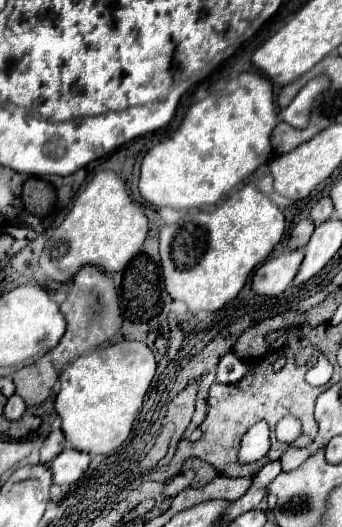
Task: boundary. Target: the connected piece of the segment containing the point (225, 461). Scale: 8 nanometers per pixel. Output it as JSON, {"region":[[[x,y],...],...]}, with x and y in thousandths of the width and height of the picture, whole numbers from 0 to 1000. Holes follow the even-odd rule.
{"region":[[[813,628],[807,636],[795,636],[795,651],[819,651],[819,655],[801,655],[795,666],[784,666],[778,677],[766,677],[766,685],[754,689],[743,708],[719,712],[708,723],[696,723],[684,731],[626,727],[614,734],[614,746],[608,746],[608,787],[591,799],[596,829],[585,837],[561,841],[561,863],[556,867],[579,867],[591,875],[620,879],[637,898],[667,901],[667,905],[743,905],[784,875],[819,871],[848,844],[807,837],[807,829],[795,825],[795,848],[789,848],[784,863],[772,871],[749,875],[749,879],[702,886],[690,867],[696,867],[696,841],[702,841],[708,825],[731,814],[731,806],[743,806],[760,795],[784,799],[789,814],[801,818],[807,803],[825,791],[836,791],[836,787],[860,787],[883,803],[883,825],[871,829],[871,848],[895,848],[895,844],[906,844],[918,837],[918,829],[930,822],[930,810],[924,810],[924,799],[918,799],[918,761],[953,734],[912,734],[912,731],[895,727],[889,708],[901,704],[901,689],[883,693],[883,696],[860,693],[865,670],[877,666],[877,658],[901,658],[906,643],[901,639],[877,643],[871,655],[865,655],[860,643],[848,643],[836,632],[842,628]],[[819,674],[830,674],[842,685],[836,685],[825,704],[801,708],[795,696],[789,696],[789,689],[795,689],[789,681],[807,681]]]}

